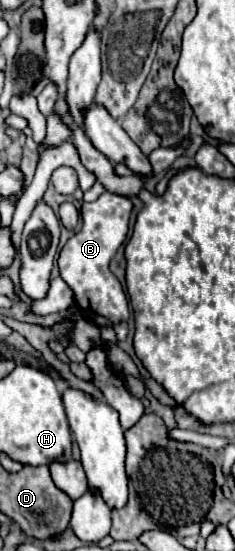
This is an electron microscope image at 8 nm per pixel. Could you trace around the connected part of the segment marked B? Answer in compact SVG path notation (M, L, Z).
M104 192L94 202L82 202L80 214L82 214L82 228L70 236L70 240L64 244L58 266L60 276L68 282L68 286L74 290L76 306L80 308L84 318L92 318L96 326L108 326L118 324L122 320L128 320L128 298L118 282L118 278L110 272L110 260L116 254L116 250L122 246L128 234L128 222L132 214L132 200L128 196Z

